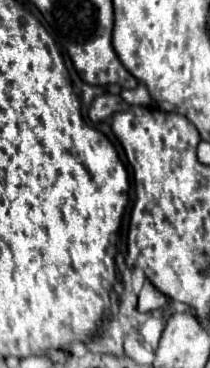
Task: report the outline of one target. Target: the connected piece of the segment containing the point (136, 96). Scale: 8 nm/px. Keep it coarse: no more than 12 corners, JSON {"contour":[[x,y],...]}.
{"contour":[[144,83],[124,89],[120,97],[130,105],[150,105]]}

